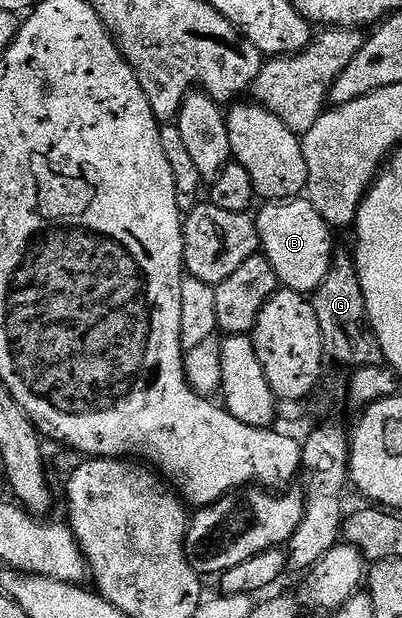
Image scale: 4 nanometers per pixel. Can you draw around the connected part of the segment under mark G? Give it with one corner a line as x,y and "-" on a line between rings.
341,247
334,250
332,270
319,289
312,294
311,302
318,318
324,351
330,362
335,361
339,365
349,367
348,369
385,363
382,345
370,325
356,260
350,250
348,252

